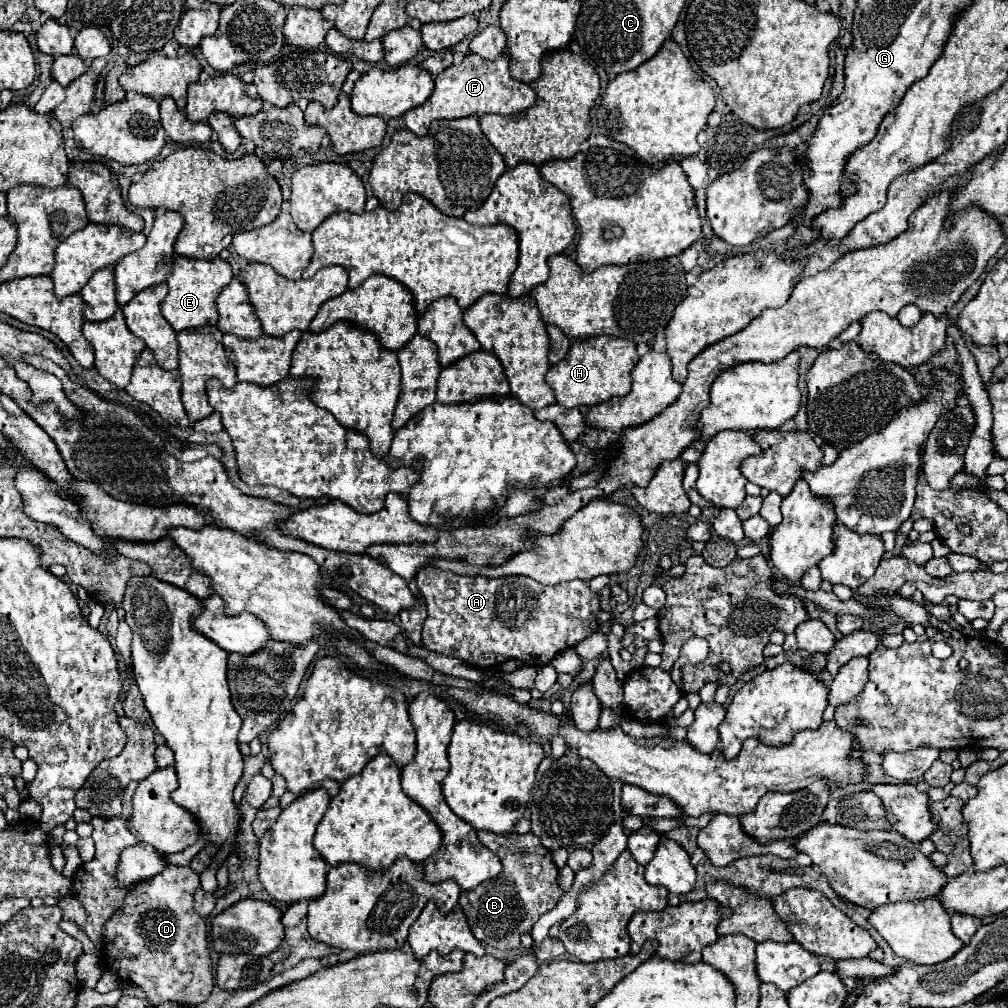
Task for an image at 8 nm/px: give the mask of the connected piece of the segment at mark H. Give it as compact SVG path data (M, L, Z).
M597 336L575 340L569 354L547 372L545 380L553 388L557 404L565 408L595 406L613 396L625 396L631 390L631 370L637 364L637 346L631 340L615 336Z

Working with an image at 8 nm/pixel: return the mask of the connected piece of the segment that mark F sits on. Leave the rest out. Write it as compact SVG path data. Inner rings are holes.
M467 54L459 66L445 68L445 72L441 72L435 78L435 90L433 90L431 98L425 104L421 104L419 108L413 108L403 116L407 128L417 136L425 136L427 128L433 120L465 118L471 114L481 116L487 112L515 114L515 112L527 110L535 102L537 94L529 84L517 82L511 78L509 60L511 58L507 54L501 54L495 60L481 60L481 56Z

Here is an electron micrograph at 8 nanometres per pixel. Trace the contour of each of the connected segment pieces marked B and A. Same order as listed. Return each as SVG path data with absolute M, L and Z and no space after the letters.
M479 832L479 840L485 848L499 856L503 870L495 880L479 884L471 892L461 892L459 904L469 920L471 932L477 940L499 948L515 950L519 948L519 936L529 934L535 920L549 912L561 896L557 884L559 868L555 866L551 852L537 840L533 832L527 834L505 834L497 836L493 832Z
M423 568L417 574L417 586L427 600L421 646L459 658L481 670L497 668L505 660L519 660L529 666L547 664L555 654L595 632L601 610L599 596L581 580L545 586L525 576L489 580L483 576L457 576L449 570Z

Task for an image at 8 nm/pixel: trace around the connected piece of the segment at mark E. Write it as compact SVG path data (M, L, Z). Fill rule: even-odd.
M185 256L177 258L171 270L171 276L167 278L169 294L161 304L161 312L165 320L177 332L187 328L197 328L197 326L215 326L219 320L215 298L231 282L231 278L233 278L231 266L221 258L215 258L215 260L197 260L197 258L185 258Z

